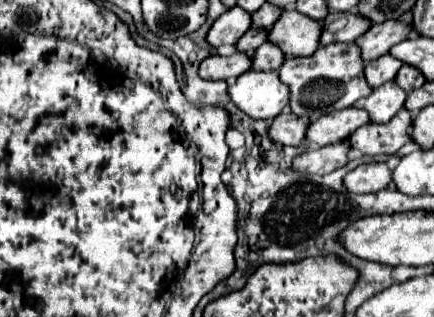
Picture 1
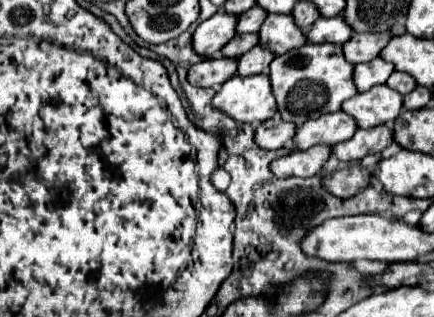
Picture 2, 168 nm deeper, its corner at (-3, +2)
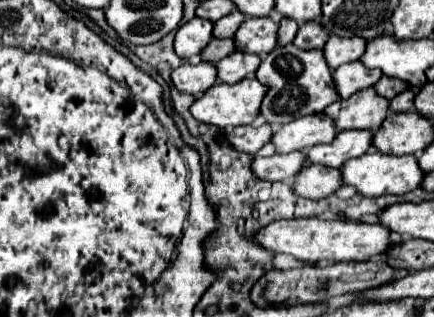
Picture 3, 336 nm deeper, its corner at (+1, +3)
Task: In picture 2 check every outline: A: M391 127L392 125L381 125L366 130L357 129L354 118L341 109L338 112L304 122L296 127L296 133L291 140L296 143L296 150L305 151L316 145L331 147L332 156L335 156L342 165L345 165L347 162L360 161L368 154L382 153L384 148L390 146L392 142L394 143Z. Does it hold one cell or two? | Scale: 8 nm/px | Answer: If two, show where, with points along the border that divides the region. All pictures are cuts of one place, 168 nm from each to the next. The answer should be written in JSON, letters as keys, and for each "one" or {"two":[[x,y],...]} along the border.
{"A":{"two":[[356,128],[348,138],[336,142],[331,147]]}}

